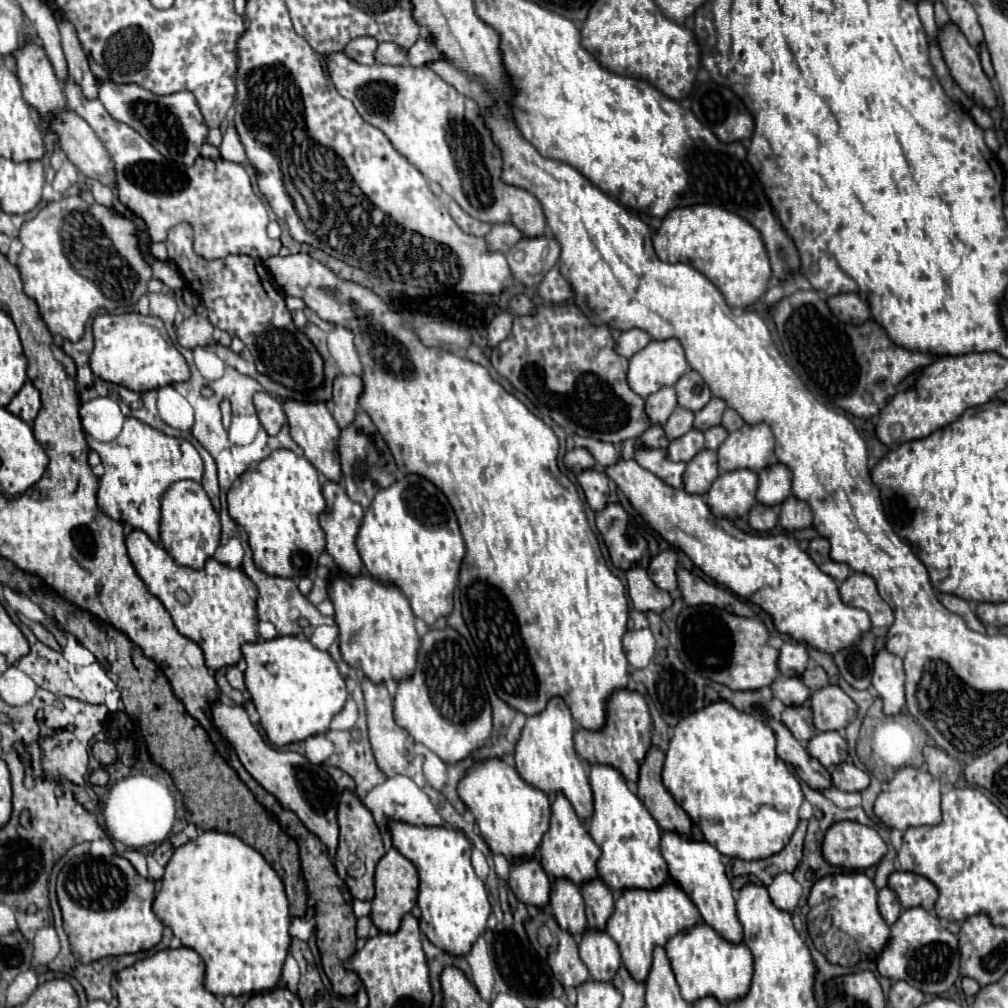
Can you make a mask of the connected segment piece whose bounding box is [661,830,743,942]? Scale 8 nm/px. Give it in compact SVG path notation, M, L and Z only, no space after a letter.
M661 830L661 854L669 866L669 876L695 900L701 918L731 942L743 940L743 928L735 914L733 888L727 878L723 856L705 840L685 838L675 830Z

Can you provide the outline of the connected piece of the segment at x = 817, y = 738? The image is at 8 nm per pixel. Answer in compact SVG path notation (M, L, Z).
M819 732L809 740L807 750L825 768L829 768L841 762L841 744L843 744L843 736L839 732Z

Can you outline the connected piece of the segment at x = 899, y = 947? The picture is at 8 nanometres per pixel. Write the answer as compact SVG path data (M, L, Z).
M923 908L903 910L899 920L891 926L891 940L877 960L877 970L893 982L905 980L925 994L939 996L947 992L959 976L957 936L943 928L939 918Z

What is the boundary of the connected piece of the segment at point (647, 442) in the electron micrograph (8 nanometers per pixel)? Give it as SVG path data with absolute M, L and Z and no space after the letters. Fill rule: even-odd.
M651 426L641 438L635 440L635 444L639 446L649 446L649 448L667 448L669 440L663 432L663 426Z

